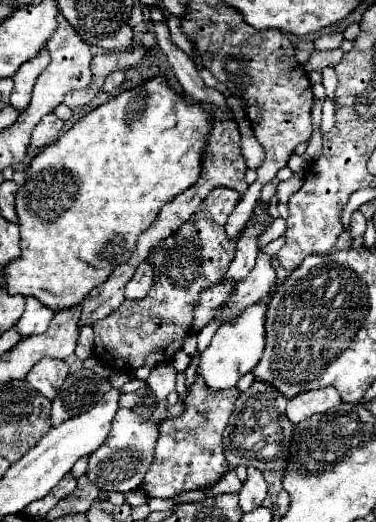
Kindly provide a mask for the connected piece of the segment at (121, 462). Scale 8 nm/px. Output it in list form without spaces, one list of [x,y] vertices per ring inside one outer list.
[[[158,395],[158,413],[154,417],[138,417],[132,411],[118,411],[112,429],[106,437],[106,441],[90,455],[90,465],[88,465],[88,479],[94,481],[100,489],[106,491],[120,491],[128,493],[140,487],[142,477],[146,475],[146,467],[150,467],[152,455],[154,455],[154,441],[158,439],[158,423],[168,417],[176,417],[182,413],[182,403],[174,405],[166,413],[166,397]]]

